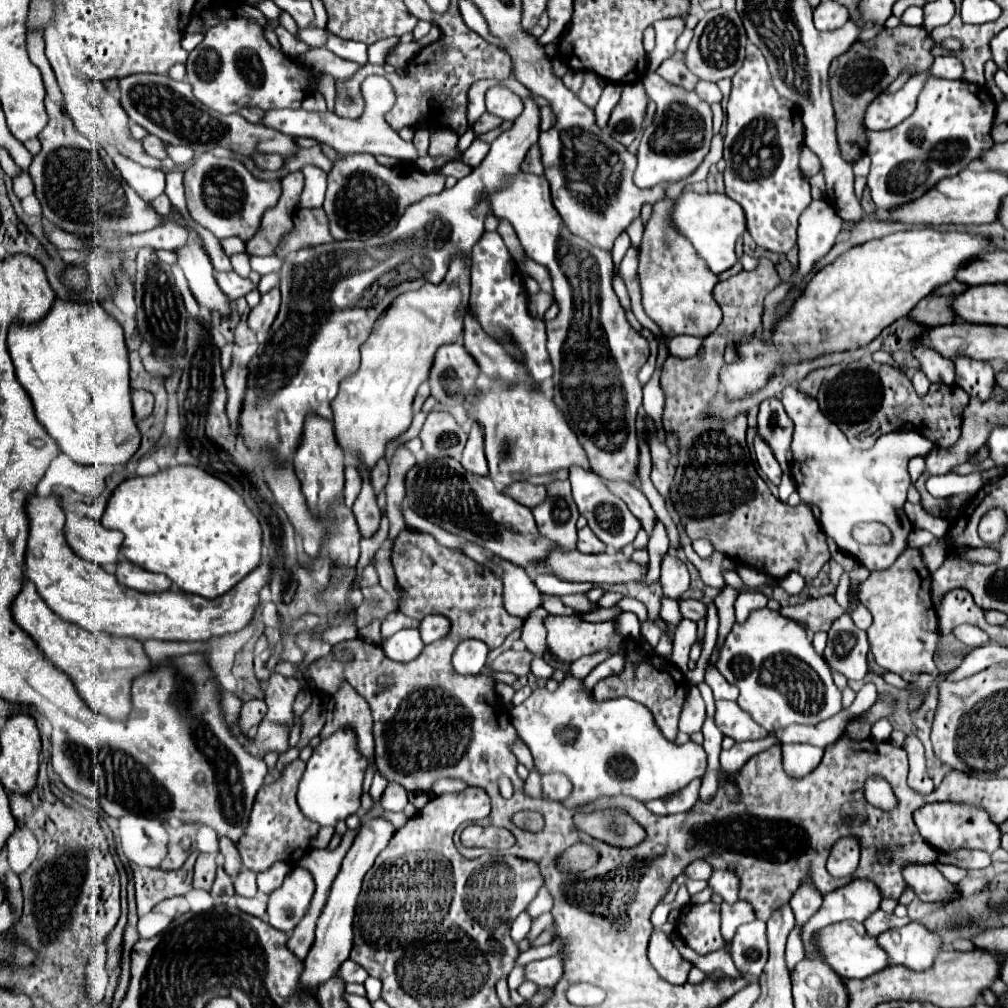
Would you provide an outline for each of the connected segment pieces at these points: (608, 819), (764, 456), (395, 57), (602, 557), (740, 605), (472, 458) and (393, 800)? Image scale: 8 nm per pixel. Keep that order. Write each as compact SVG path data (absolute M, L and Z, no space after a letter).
M618 807L606 811L592 811L588 815L576 815L574 825L590 837L614 847L628 849L640 845L646 839L644 827Z
M756 435L756 439L754 439L754 449L756 449L756 457L758 457L760 469L766 473L766 477L768 477L774 485L778 485L778 483L780 483L780 477L782 477L782 469L780 469L776 457L774 457L772 447L770 447L760 435Z
M398 43L396 47L392 47L388 53L386 53L386 63L390 63L394 69L404 69L408 67L408 63L416 57L416 53L420 51L422 47L418 43L408 43L408 45L402 45Z
M552 551L552 559L548 559L548 571L558 575L566 581L586 581L594 585L614 585L614 583L628 583L628 581L640 581L648 573L648 565L640 565L628 557L624 557L620 551L604 551L604 553L580 553L580 551Z
M756 589L742 591L738 595L736 603L734 603L734 607L736 607L736 623L744 623L752 611L764 609L766 603L768 603L768 599L760 591L756 591Z
M476 423L470 429L468 443L464 447L460 463L466 471L472 471L474 475L482 475L482 477L488 475L488 465L484 457L484 437L480 435L480 427L476 427Z
M388 783L386 791L382 793L380 805L388 811L402 811L406 803L408 803L408 791L404 791L404 787L396 783Z

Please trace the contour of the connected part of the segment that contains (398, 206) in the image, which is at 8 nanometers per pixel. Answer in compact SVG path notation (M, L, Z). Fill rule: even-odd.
M342 153L328 173L328 191L324 211L330 219L332 237L342 239L368 239L372 235L386 235L402 217L404 209L412 203L440 193L446 177L436 173L422 173L420 169L384 167L374 155Z

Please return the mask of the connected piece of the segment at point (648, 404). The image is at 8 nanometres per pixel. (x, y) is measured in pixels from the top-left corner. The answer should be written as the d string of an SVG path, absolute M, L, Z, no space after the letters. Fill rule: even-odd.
M656 367L652 379L644 385L644 411L650 417L656 419L658 439L665 441L666 432L662 423L660 423L660 415L662 415L662 409L664 409L664 391L660 387L660 373L662 373L662 367Z

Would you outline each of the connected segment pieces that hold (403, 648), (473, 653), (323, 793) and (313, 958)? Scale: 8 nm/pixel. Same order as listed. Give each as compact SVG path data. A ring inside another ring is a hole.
M402 629L402 631L398 631L392 637L382 641L384 653L392 661L402 661L402 663L418 657L422 647L424 647L424 643L420 639L418 629Z
M466 639L456 647L456 671L462 675L478 675L484 671L488 647L482 641Z
M340 729L332 737L322 739L320 745L312 751L306 763L304 777L298 789L300 811L320 827L336 827L338 821L346 821L348 815L356 813L360 807L360 795L363 793L366 759L356 751L356 739L350 729Z
M384 819L368 821L360 829L358 837L354 839L354 845L350 847L350 851L346 853L346 857L342 861L342 869L332 883L330 897L328 897L328 901L320 913L320 919L316 925L316 941L312 945L312 951L308 953L308 959L304 959L304 983L308 983L308 987L316 987L316 983L330 979L338 971L338 967L348 959L348 955L352 951L352 937L354 937L352 935L352 919L356 913L356 903L360 897L362 879L372 869L374 859L388 845L394 831L396 829Z

